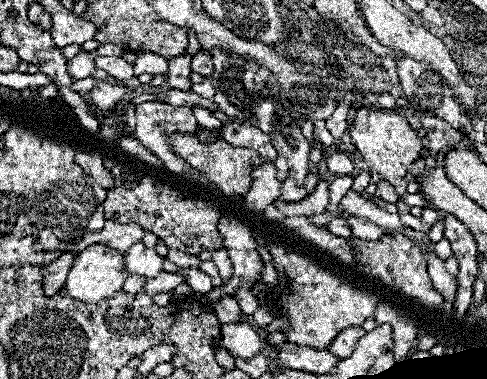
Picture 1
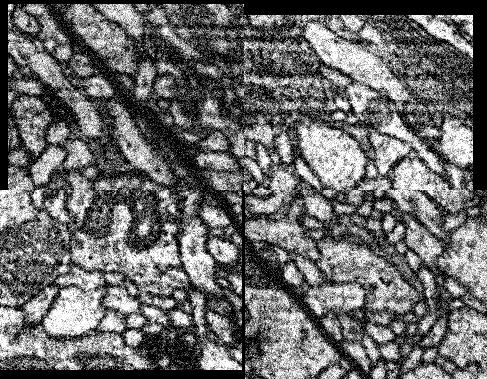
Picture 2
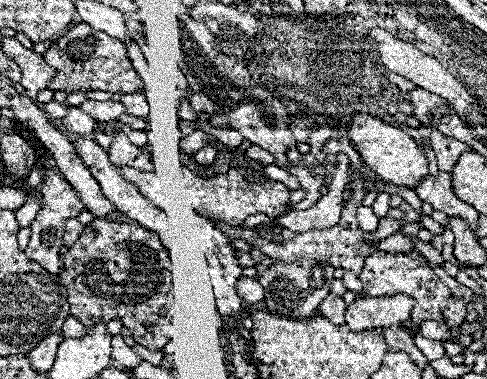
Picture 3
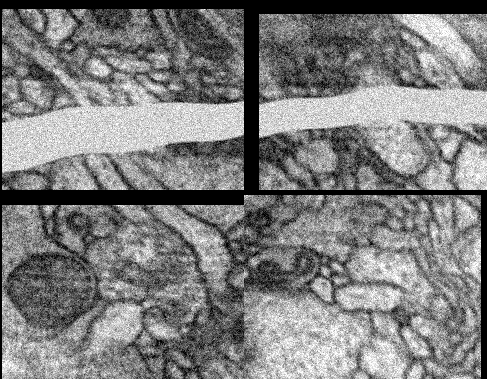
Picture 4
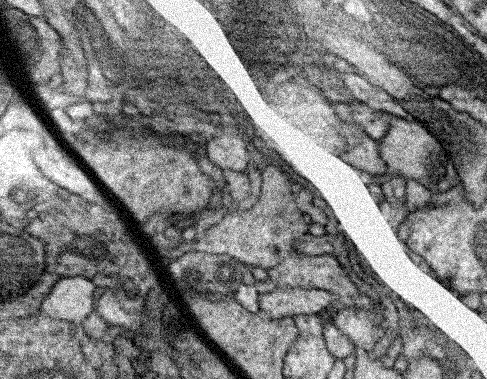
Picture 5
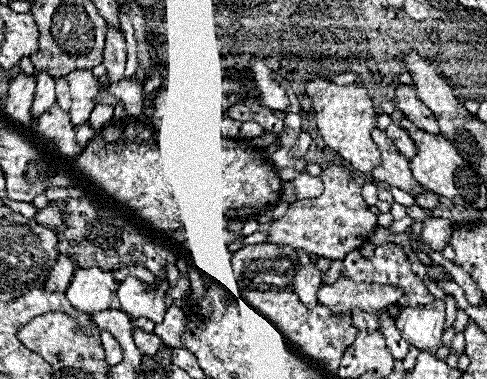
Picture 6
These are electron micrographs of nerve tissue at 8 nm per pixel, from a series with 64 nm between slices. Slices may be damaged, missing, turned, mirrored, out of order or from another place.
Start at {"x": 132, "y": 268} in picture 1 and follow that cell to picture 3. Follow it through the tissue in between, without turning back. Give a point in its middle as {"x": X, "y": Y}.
{"x": 129, "y": 359}

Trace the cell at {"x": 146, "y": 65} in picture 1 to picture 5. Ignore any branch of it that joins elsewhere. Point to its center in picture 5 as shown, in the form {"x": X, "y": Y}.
{"x": 76, "y": 84}

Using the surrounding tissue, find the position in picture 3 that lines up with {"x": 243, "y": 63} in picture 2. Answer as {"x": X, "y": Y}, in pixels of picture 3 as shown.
{"x": 279, "y": 76}

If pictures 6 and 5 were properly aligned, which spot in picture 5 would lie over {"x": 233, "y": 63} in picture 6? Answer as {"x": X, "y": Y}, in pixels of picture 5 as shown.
{"x": 158, "y": 74}

